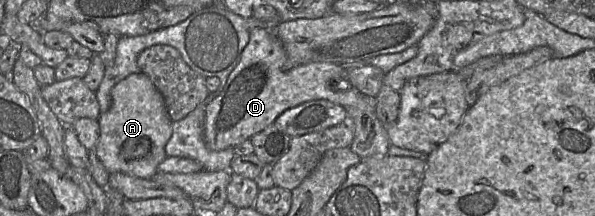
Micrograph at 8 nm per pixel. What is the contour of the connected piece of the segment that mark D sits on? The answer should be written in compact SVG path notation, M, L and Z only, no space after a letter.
M253 28L249 42L242 51L240 61L228 76L222 88L211 94L216 96L207 105L205 112L204 139L211 150L234 148L253 135L272 125L284 111L312 100L328 100L343 106L355 122L354 138L350 149L362 159L384 156L391 146L386 126L376 114L376 100L353 87L348 79L347 68L330 62L312 62L287 68L288 57L280 40L271 30Z

